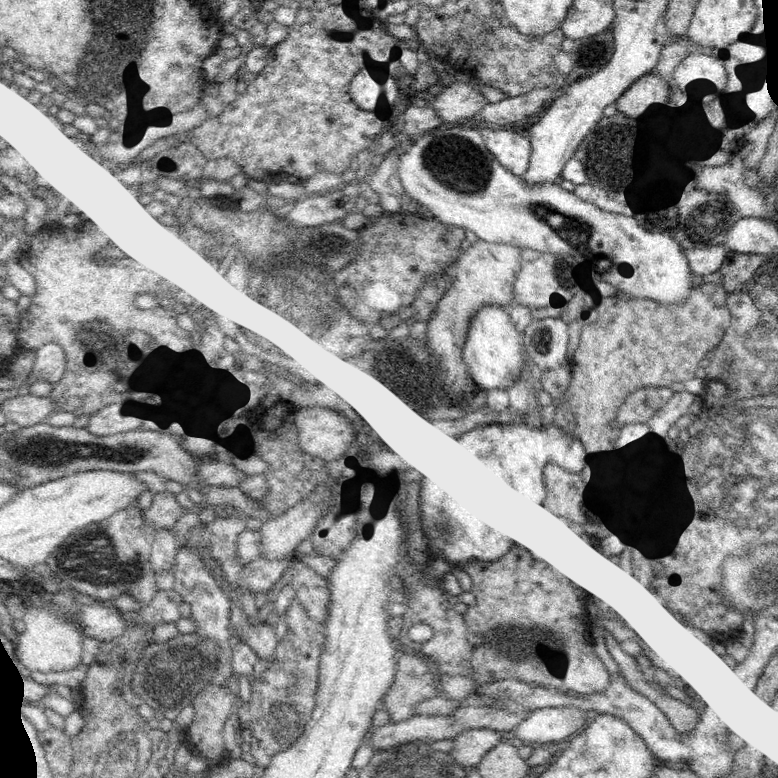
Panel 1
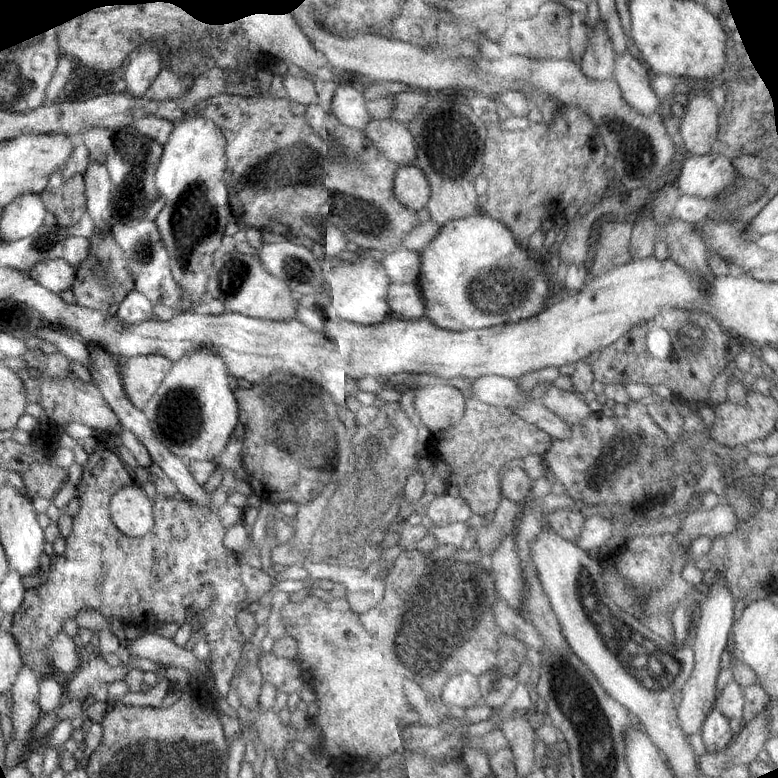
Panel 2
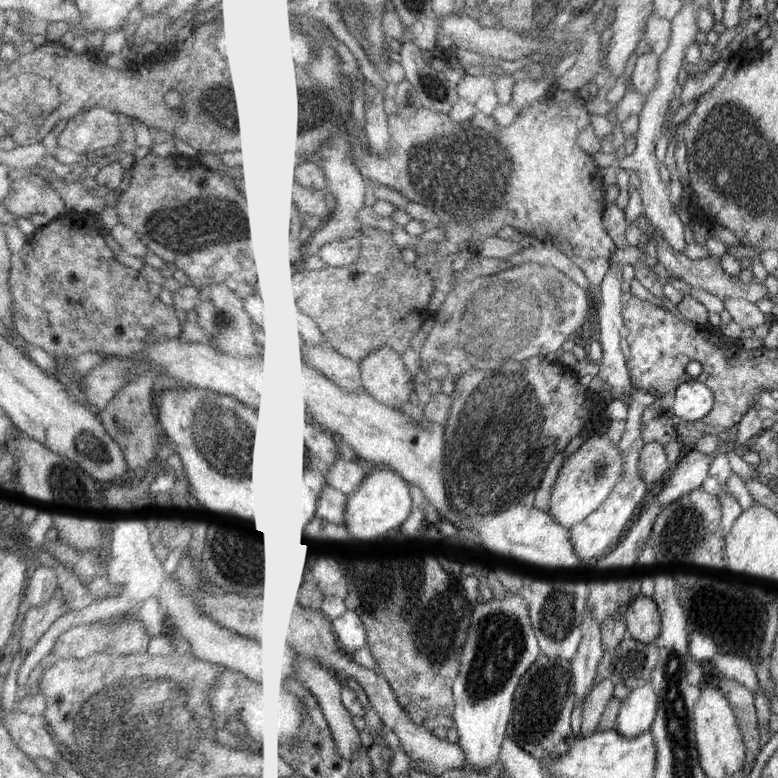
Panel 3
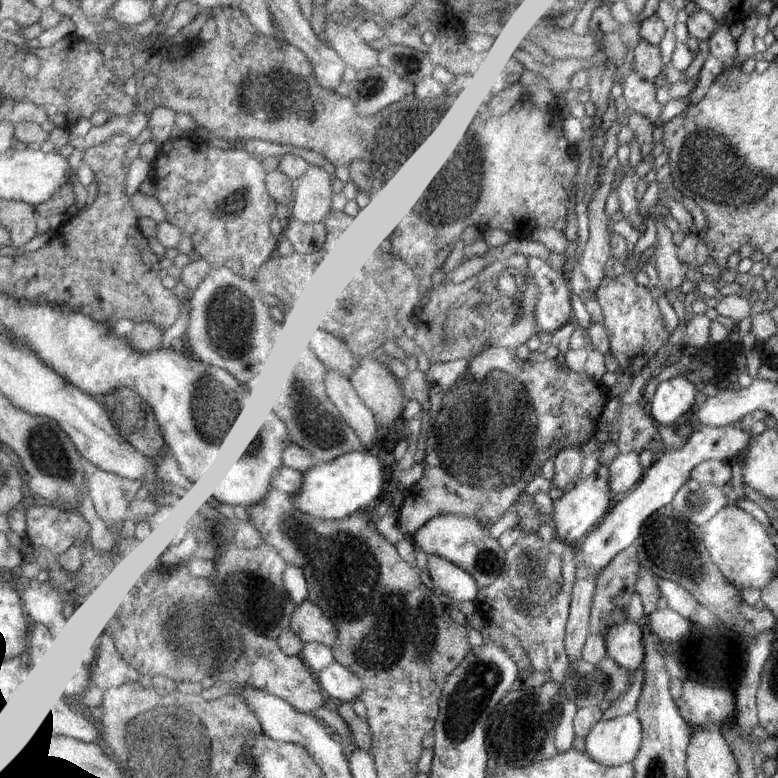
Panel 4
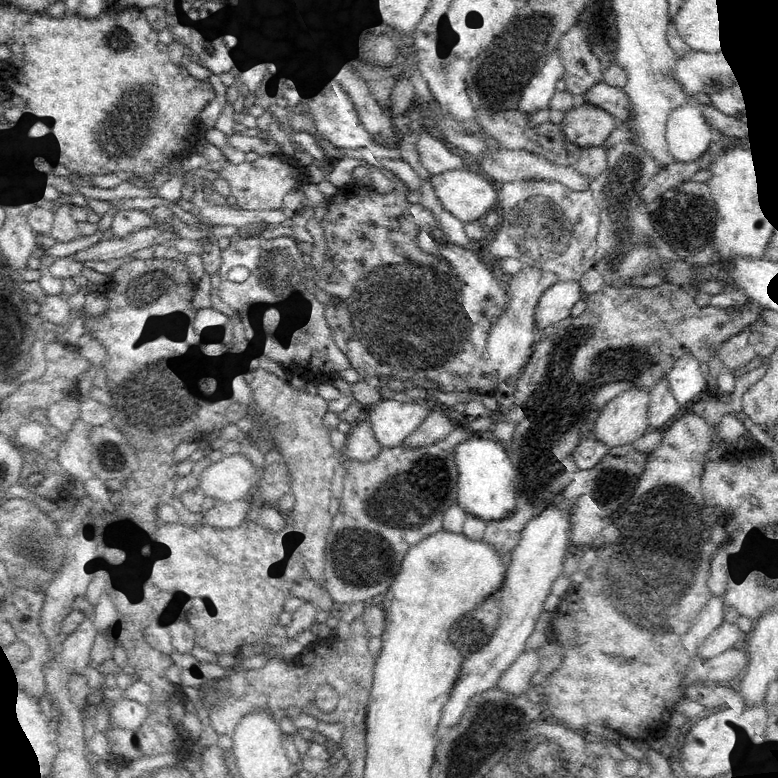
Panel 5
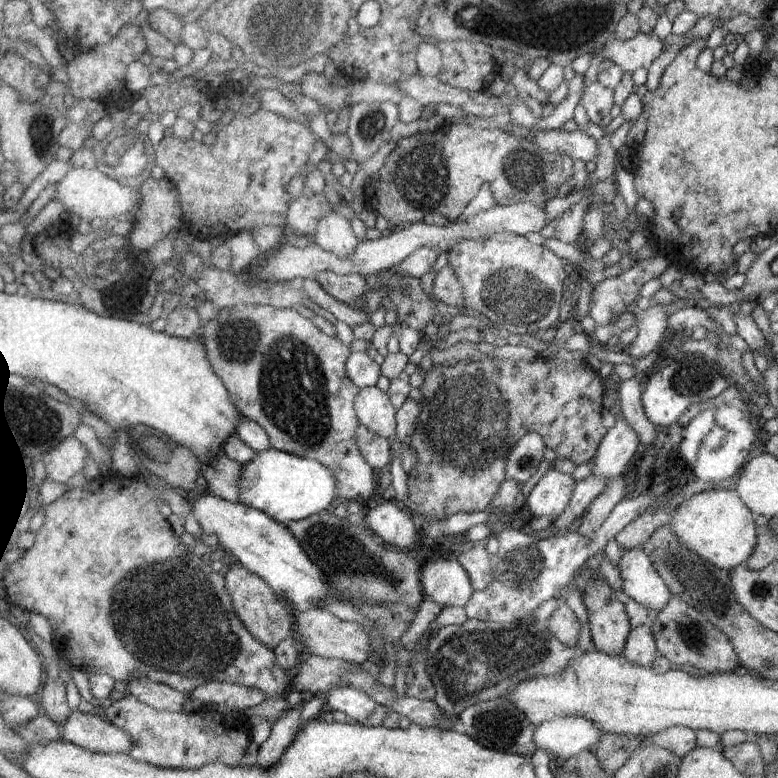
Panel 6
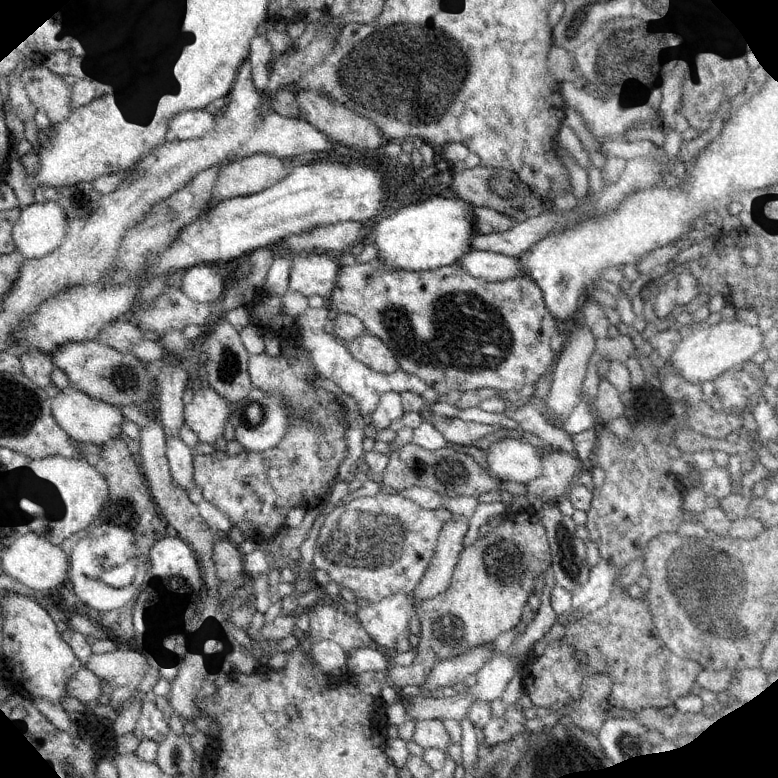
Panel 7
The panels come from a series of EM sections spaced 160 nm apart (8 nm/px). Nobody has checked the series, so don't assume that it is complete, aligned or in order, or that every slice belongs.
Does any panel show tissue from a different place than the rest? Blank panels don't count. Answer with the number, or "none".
none

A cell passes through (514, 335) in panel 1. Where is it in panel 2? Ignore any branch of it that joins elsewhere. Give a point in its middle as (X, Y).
(353, 292)

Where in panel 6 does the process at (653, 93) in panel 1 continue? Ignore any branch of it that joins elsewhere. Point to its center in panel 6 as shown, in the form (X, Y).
(608, 619)

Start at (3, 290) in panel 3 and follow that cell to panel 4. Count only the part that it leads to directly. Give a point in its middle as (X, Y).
(21, 219)

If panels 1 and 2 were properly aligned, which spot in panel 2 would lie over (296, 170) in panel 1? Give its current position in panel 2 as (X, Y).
(236, 563)

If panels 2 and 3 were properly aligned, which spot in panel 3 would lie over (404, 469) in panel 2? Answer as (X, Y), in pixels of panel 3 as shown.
(453, 306)

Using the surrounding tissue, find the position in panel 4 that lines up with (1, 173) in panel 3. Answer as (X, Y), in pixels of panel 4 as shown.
(34, 164)

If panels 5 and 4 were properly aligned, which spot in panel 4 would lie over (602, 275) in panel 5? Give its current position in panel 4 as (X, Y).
(476, 637)

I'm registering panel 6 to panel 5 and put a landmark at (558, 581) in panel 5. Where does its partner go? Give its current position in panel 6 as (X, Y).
(187, 530)

